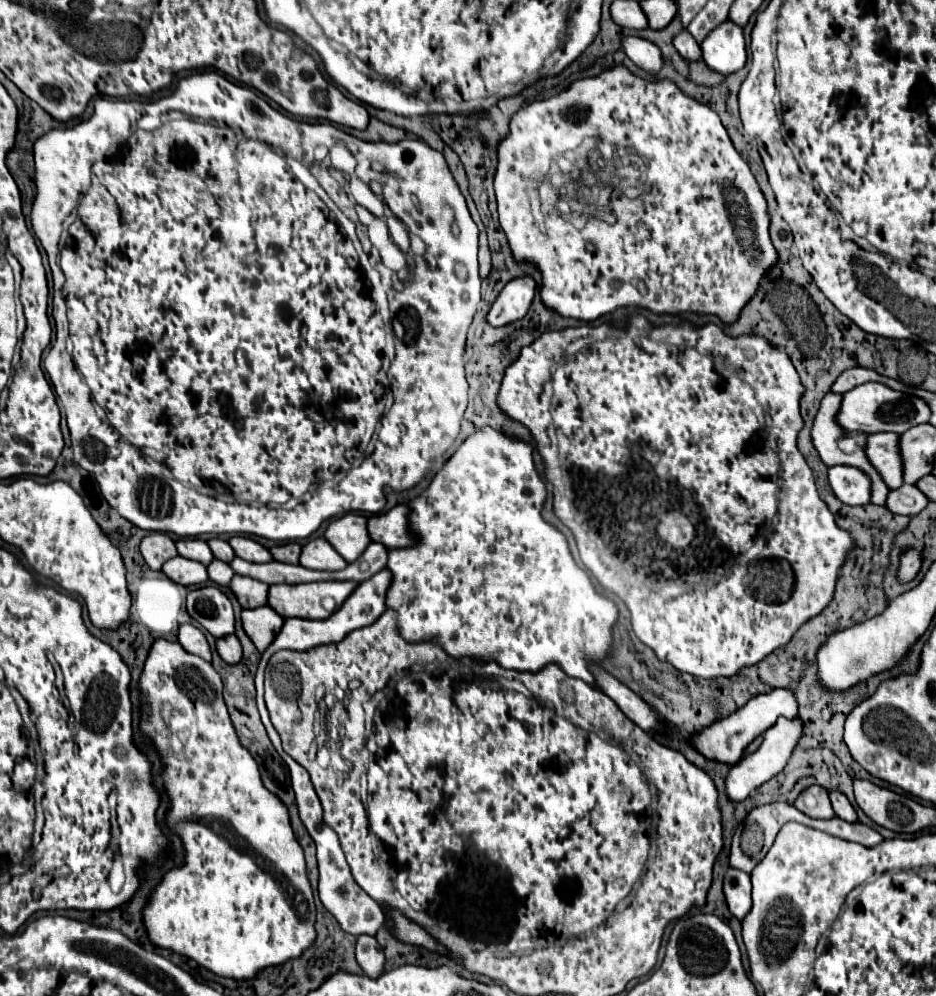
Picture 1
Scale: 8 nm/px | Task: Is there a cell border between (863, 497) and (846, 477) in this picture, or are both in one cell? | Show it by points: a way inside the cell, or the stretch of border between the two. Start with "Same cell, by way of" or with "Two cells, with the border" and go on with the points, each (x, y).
Same cell, by way of (861, 482)

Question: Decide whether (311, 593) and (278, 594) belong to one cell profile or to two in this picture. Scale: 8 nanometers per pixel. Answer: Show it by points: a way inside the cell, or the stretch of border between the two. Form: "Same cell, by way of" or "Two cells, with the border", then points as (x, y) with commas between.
Same cell, by way of (294, 597)

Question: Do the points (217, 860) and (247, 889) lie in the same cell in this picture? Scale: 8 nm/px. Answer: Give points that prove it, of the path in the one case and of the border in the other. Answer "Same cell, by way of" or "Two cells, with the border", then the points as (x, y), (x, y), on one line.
Same cell, by way of (231, 873)

